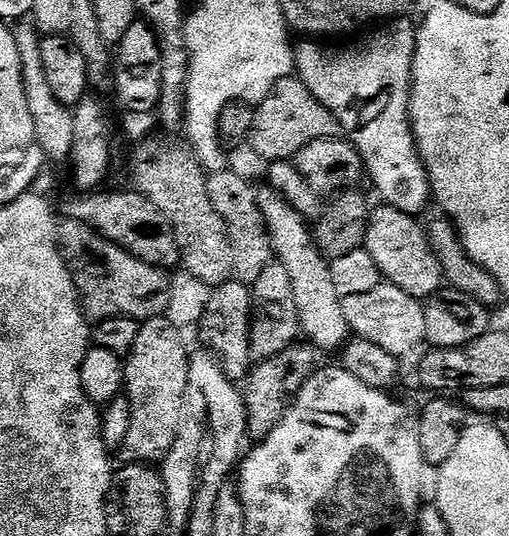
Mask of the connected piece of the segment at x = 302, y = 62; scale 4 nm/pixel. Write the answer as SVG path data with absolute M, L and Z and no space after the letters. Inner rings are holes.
M399 18L383 23L371 36L350 44L347 48L329 48L329 43L306 38L294 49L294 67L299 80L336 114L345 139L354 145L360 154L362 166L368 180L374 183L376 191L382 195L385 203L396 210L418 218L425 210L426 203L431 203L430 175L422 163L418 144L414 141L414 129L410 122L410 86L414 78L414 55L416 54L415 21L410 18Z

